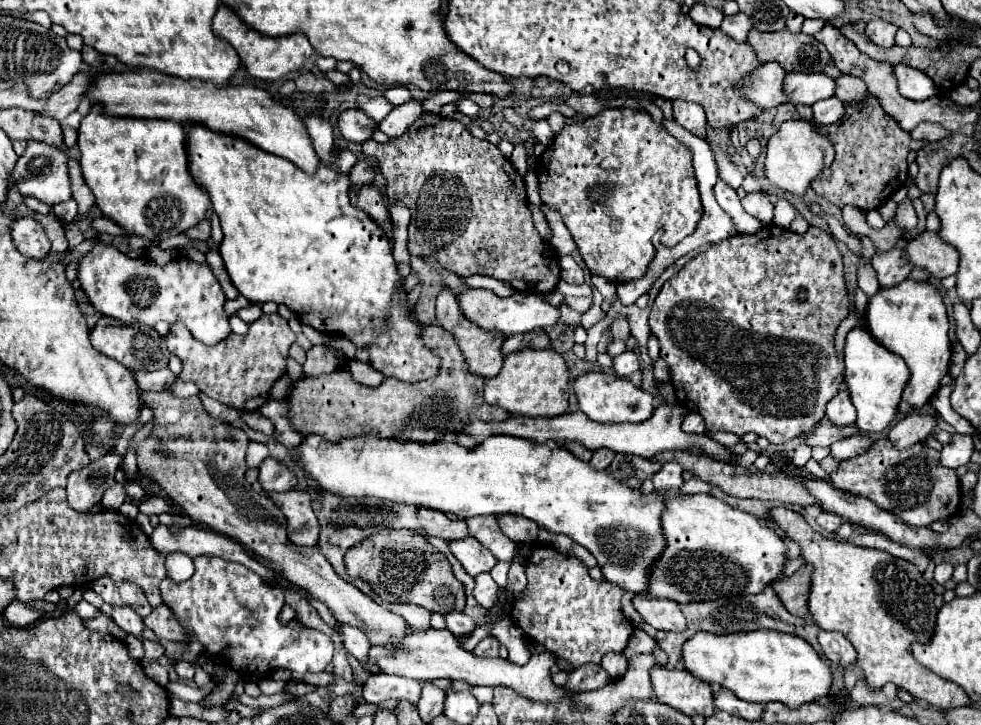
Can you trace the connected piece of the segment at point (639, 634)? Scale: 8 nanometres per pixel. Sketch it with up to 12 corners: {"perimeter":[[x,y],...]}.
{"perimeter":[[633,630],[625,656],[649,654],[655,640],[643,630]]}

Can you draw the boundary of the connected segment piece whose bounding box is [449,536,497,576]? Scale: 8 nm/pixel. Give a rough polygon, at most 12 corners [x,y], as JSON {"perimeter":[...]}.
{"perimeter":[[473,536],[449,546],[471,576],[491,572],[491,550]]}

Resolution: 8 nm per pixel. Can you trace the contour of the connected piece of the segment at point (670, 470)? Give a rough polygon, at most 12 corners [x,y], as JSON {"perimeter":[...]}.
{"perimeter":[[667,462],[653,476],[663,492],[677,492],[683,486],[683,468]]}

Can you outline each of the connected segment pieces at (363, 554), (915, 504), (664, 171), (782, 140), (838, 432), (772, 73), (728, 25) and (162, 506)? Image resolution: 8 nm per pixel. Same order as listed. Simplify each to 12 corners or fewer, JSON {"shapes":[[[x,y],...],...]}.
{"shapes":[[[389,530],[345,554],[351,578],[387,602],[449,614],[465,586],[439,552]],[[881,438],[829,480],[909,526],[961,510],[955,470]],[[643,110],[565,126],[541,200],[637,280],[695,232],[691,150]],[[781,124],[765,154],[767,180],[803,196],[835,148],[819,124]],[[821,426],[807,434],[807,446],[831,446],[857,434],[857,426]],[[761,64],[745,78],[743,96],[761,108],[787,104],[785,70]],[[743,12],[725,16],[721,30],[737,42],[745,42],[751,18]],[[151,496],[139,510],[147,516],[175,514],[165,496]]]}

